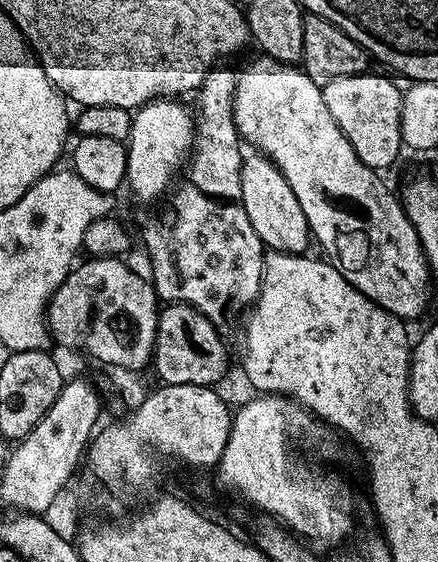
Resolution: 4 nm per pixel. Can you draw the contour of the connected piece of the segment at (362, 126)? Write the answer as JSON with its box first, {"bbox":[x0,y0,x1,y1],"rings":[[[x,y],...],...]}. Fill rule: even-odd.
{"bbox":[322,71,404,170],"rings":[[[365,71],[356,76],[335,78],[333,82],[322,85],[322,90],[325,106],[329,106],[329,114],[333,114],[333,122],[341,126],[353,150],[357,150],[357,158],[361,158],[365,166],[384,170],[398,158],[399,148],[404,147],[401,134],[403,93],[397,90],[390,75],[371,75],[370,71]]]}

